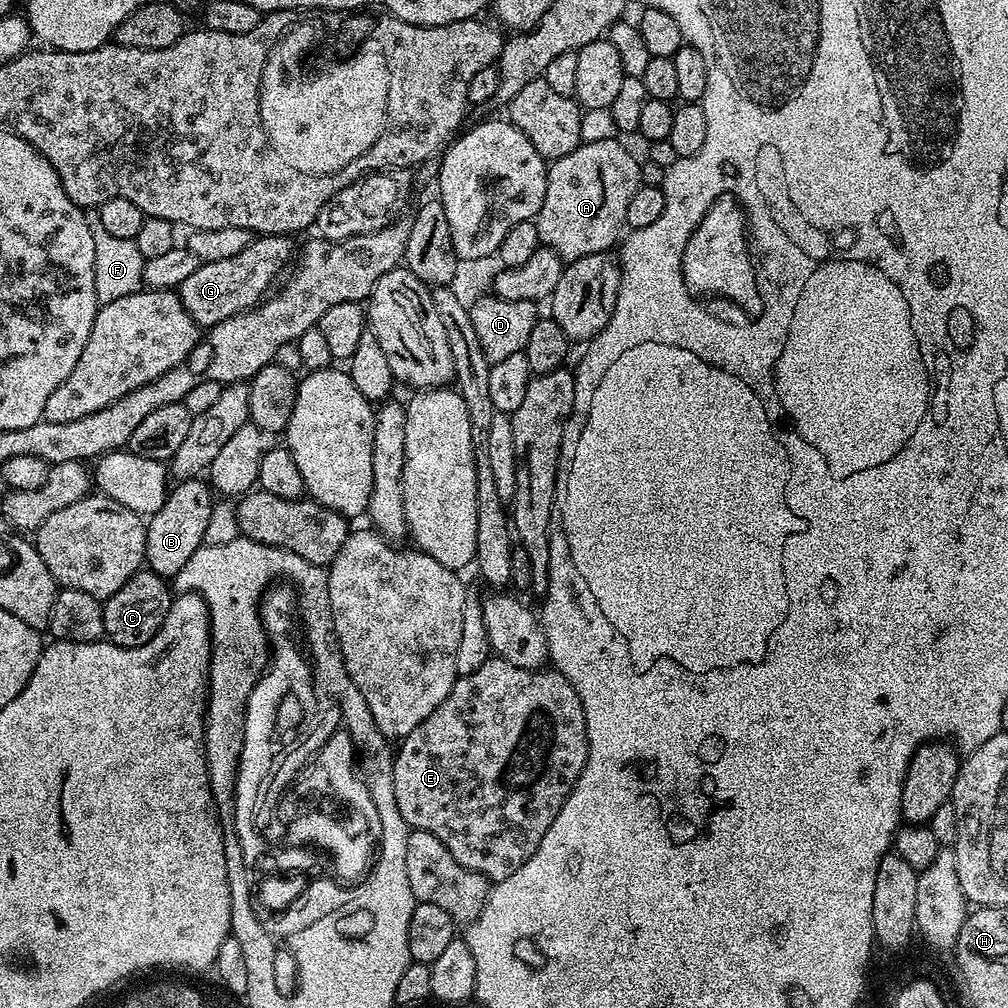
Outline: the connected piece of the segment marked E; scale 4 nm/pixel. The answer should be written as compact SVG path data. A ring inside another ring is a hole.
M489 658L474 670L474 674L457 678L442 706L399 741L392 757L394 798L409 829L434 834L438 842L454 854L454 862L466 866L466 870L482 874L489 882L505 880L514 874L514 870L524 867L534 850L538 850L542 834L550 830L550 822L558 818L558 810L562 810L570 790L578 782L586 766L587 753L582 702L568 679L552 670L523 668L499 658ZM476 703L489 704L496 712L489 714L485 724L477 726L475 740L464 711ZM475 744L480 748L504 748L505 754L512 756L512 768L506 769L501 776L496 772L468 768L467 748Z

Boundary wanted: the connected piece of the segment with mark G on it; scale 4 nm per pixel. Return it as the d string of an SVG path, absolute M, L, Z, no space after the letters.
M257 235L250 242L250 246L242 250L242 254L234 254L234 258L225 258L222 262L200 264L198 270L178 287L182 306L186 306L190 318L194 318L194 322L204 330L213 328L226 318L234 318L239 312L256 307L269 295L268 287L277 283L276 275L284 267L289 267L294 256L292 242L292 236Z

